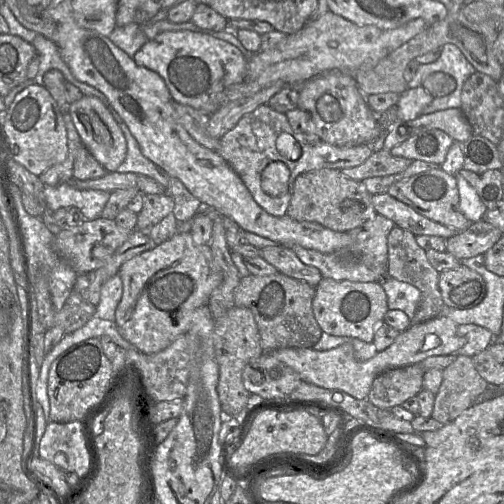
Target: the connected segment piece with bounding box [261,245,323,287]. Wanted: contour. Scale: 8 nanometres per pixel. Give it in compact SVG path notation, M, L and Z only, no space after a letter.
M282 245L263 248L262 257L280 273L316 287L322 279L314 266L304 264L292 249Z

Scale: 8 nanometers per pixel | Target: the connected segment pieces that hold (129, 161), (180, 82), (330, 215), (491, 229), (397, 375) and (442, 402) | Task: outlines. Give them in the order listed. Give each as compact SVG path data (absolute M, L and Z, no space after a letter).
M121 119L121 121L116 122L125 137L127 146L126 158L117 171L150 177L162 185L165 188L164 193L166 193L170 176L142 154L136 139L132 136L124 121Z
M202 30L163 31L153 39L147 40L132 58L137 65L160 75L175 102L190 106L208 115L215 113L225 104L225 89L227 87L244 80L248 64L248 59L237 47L216 38L212 32Z
M339 169L311 170L296 178L287 216L297 221L317 222L337 232L349 232L376 214L372 196L361 181L349 178Z
M482 219L446 239L446 251L460 261L484 255L502 235L501 230Z
M421 364L387 370L378 375L367 399L379 409L392 409L423 389L425 370Z
M458 355L443 369L431 417L449 424L476 402L490 384L476 370L472 357Z

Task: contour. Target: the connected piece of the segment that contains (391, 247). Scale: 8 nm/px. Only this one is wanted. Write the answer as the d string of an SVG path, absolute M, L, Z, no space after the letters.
M395 226L388 235L387 276L409 283L421 292L411 324L420 324L438 317L445 304L439 289L439 272L429 263L426 250L421 248L411 232Z

